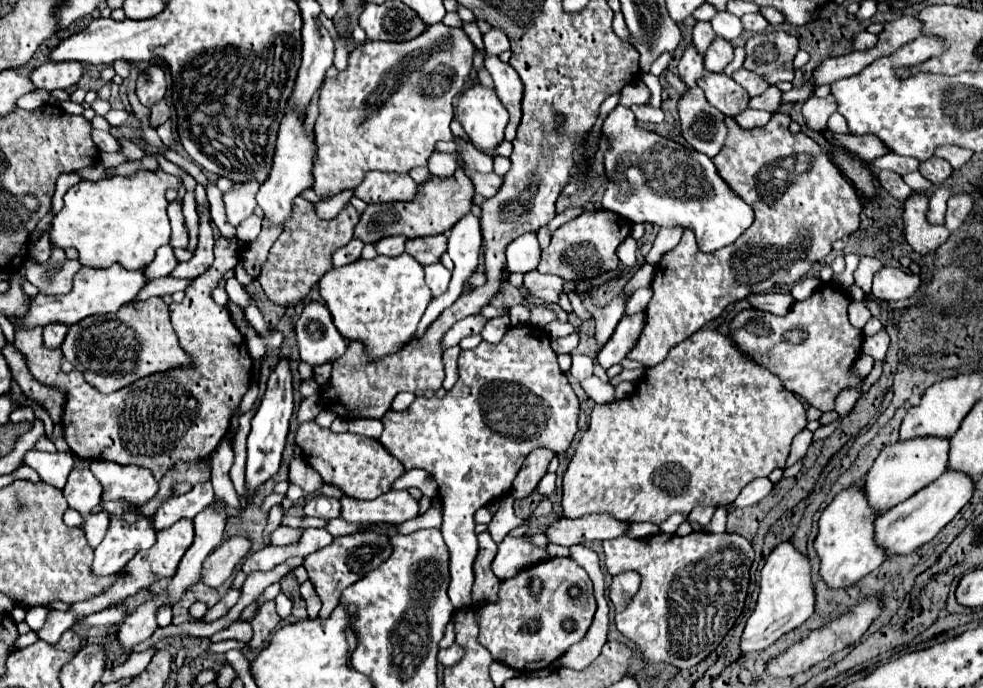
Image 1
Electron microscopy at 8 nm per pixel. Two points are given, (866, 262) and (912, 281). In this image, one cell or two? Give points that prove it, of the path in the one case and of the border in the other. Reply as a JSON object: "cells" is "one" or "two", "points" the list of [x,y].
{"cells":"two","points":[[871,297],[873,277],[875,276],[875,273],[878,270],[881,270],[884,266]]}

